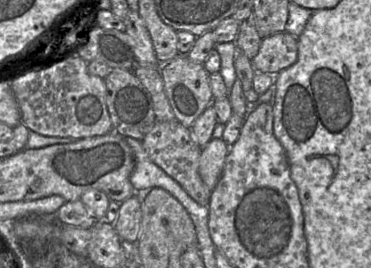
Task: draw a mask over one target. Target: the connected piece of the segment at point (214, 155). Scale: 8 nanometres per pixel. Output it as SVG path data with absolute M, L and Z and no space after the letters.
M222 138L211 139L210 142L202 148L198 171L203 182L211 190L216 187L222 176L229 149L230 146L228 146Z

